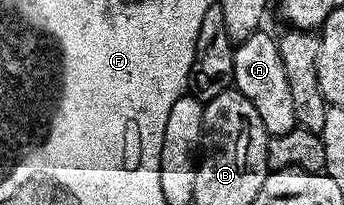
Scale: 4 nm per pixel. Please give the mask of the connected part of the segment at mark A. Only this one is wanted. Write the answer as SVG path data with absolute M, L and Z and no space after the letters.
M258 32L247 36L247 40L236 43L233 51L233 86L251 104L255 104L255 112L259 112L259 120L263 120L263 128L272 136L286 134L298 129L295 116L295 104L291 100L291 84L287 84L287 72L283 72L283 56L279 56L277 38L274 35Z

